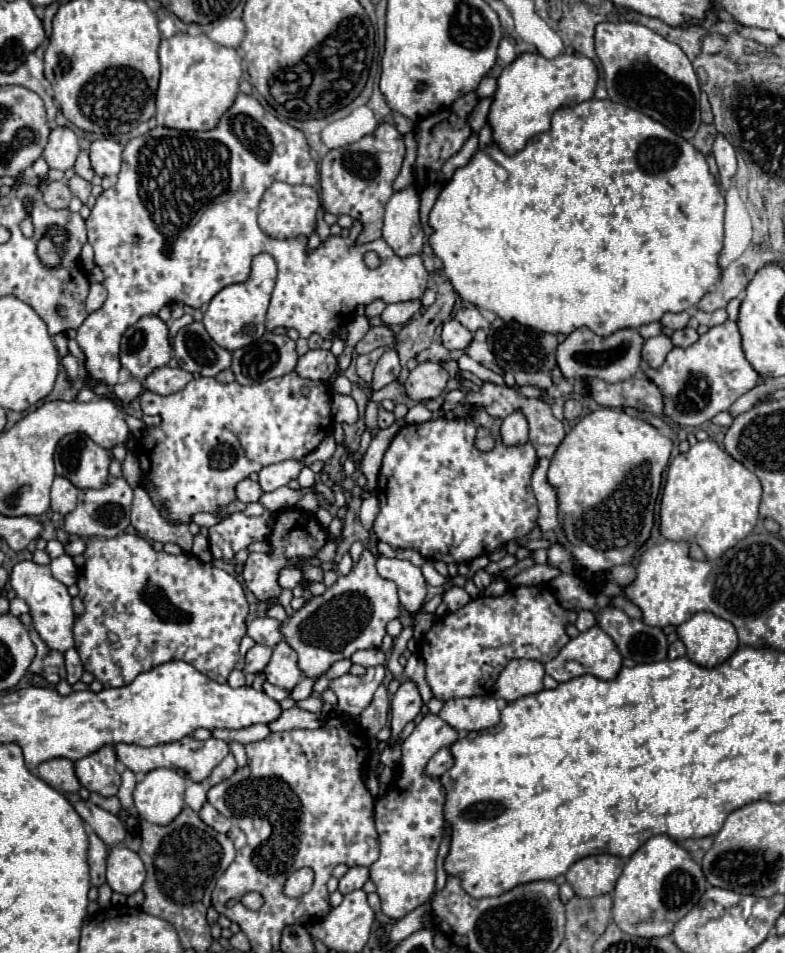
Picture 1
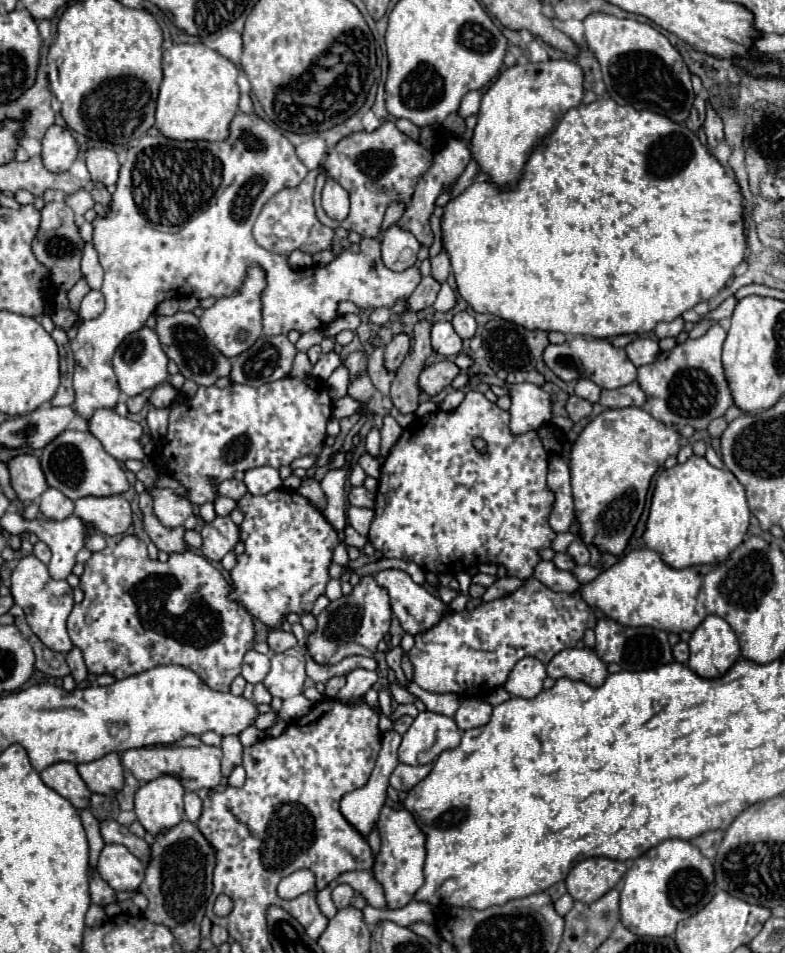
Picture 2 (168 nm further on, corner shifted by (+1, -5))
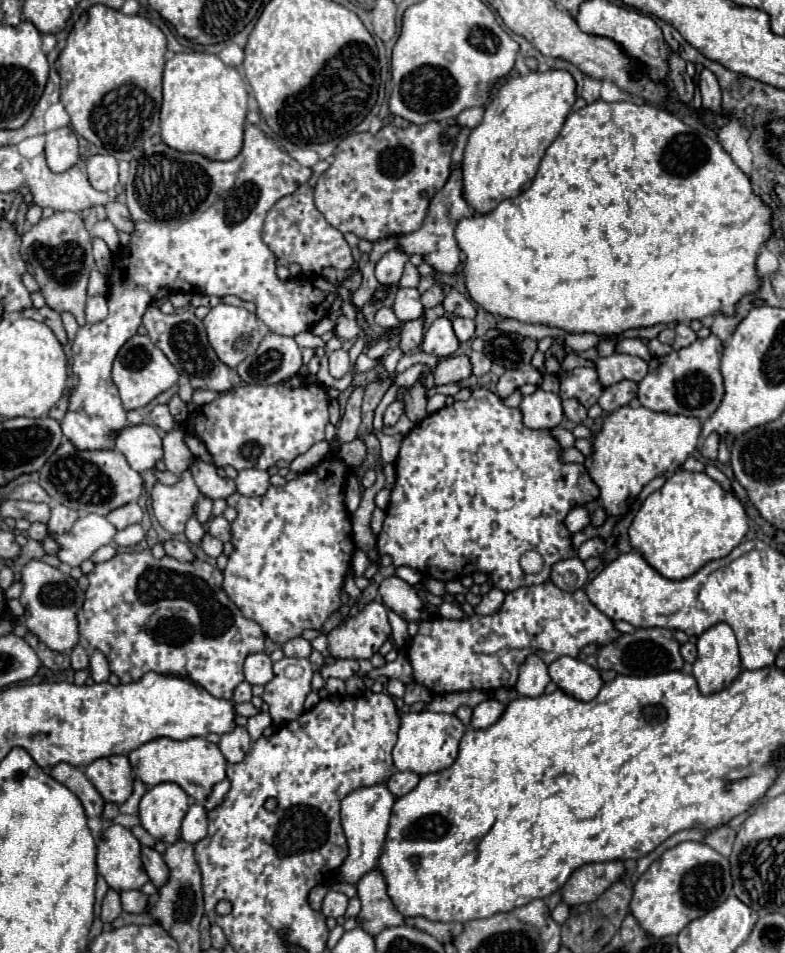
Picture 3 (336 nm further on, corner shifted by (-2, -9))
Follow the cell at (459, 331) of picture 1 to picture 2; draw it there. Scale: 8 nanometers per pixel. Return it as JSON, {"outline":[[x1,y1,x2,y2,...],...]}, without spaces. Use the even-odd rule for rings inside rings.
{"outline":[[439,319,431,327,431,345,435,353,451,357,461,351,461,337,455,333,453,325,447,319]]}

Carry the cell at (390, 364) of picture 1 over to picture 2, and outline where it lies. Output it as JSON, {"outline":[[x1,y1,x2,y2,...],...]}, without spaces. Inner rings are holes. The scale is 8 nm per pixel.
{"outline":[[407,333,395,335,385,345,385,367,389,371,395,371,401,365,401,361,405,359,405,355,409,353,409,347,411,347,411,337]]}

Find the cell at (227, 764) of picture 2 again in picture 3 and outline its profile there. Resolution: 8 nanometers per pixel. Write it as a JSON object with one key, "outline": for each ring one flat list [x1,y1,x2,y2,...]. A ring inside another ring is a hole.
{"outline":[[236,727,234,731,222,735,218,747,228,763,240,763,250,749,250,735,244,727]]}

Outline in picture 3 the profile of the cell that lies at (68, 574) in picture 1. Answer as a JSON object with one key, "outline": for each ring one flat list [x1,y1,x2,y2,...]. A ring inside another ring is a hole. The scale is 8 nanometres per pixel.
{"outline":[[84,515,78,517,74,527,68,533,54,533,52,539,60,545,58,559,64,565,78,567,86,561,96,549,112,543,116,529,102,515]]}

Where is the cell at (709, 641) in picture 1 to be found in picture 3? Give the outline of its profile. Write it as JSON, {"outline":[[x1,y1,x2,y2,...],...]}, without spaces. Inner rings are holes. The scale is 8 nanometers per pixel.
{"outline":[[718,623,698,637,698,657,692,675,704,695,726,689,742,671,736,635,730,625]]}

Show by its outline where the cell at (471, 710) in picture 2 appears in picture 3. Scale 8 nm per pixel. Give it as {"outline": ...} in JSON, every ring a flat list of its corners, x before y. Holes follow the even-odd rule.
{"outline":[[488,699,472,709,470,727,472,729,486,729,488,725,494,725,500,719,500,713,504,713,504,703,496,699]]}

